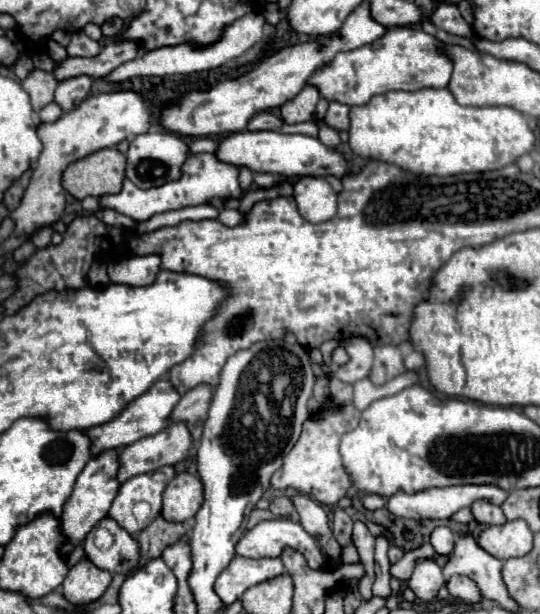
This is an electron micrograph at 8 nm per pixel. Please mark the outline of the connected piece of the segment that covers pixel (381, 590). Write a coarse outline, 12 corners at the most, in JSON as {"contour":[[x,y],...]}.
{"contour":[[386,537],[376,539],[376,581],[372,593],[390,597]]}

